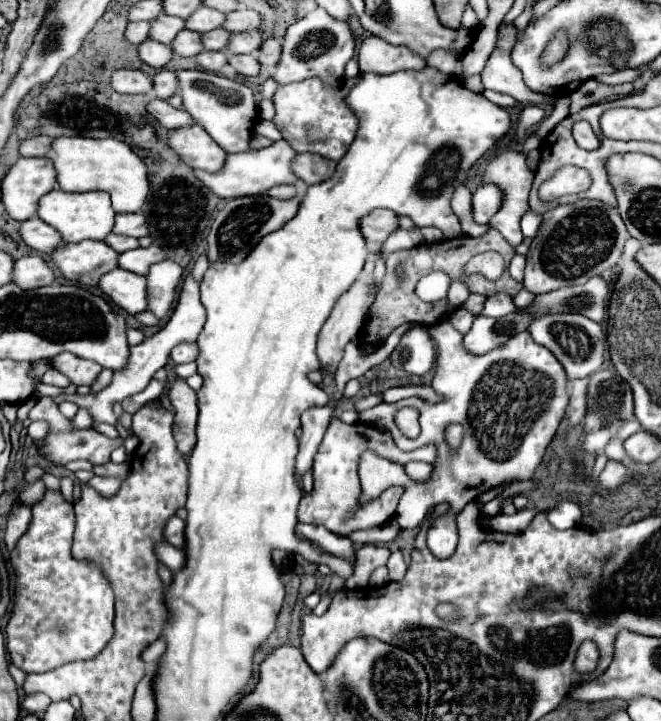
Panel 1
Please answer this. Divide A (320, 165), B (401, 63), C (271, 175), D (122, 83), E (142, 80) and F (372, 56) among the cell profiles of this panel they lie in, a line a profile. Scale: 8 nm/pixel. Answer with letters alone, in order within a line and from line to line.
A
B F
C
D E

